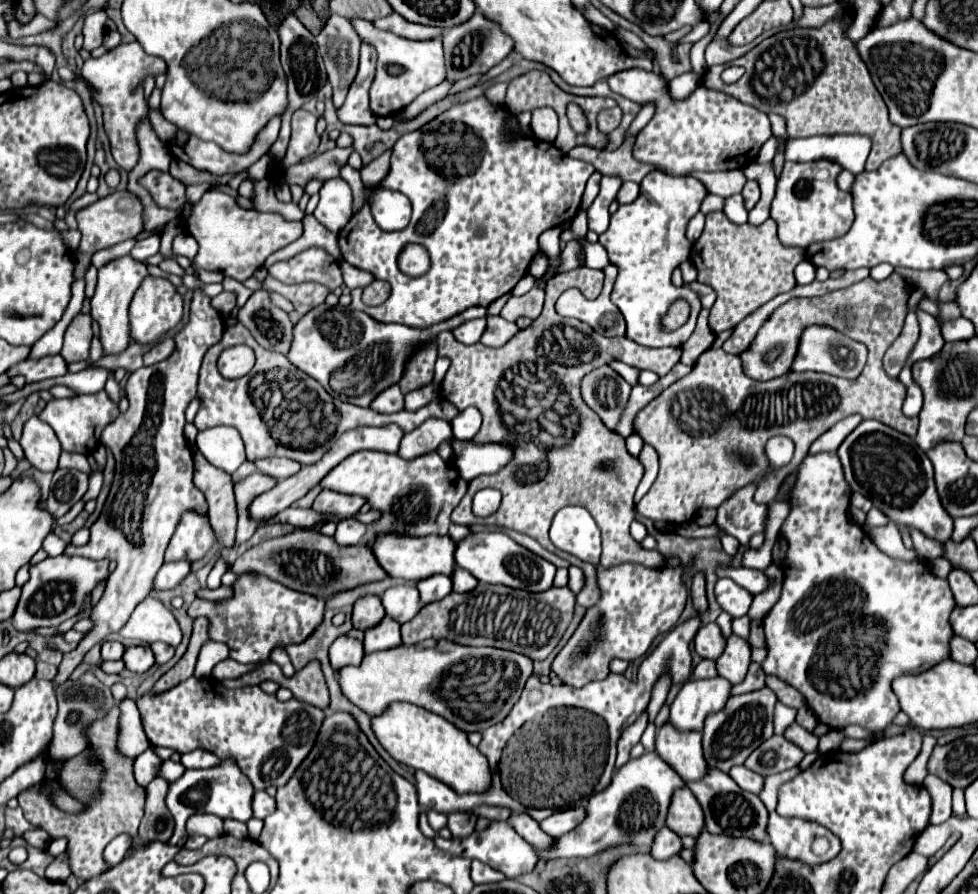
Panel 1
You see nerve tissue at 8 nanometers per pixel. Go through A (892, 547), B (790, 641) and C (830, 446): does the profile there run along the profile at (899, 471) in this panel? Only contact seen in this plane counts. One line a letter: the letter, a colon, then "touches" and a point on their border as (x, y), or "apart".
A: touches (895, 524)
B: touches (848, 484)
C: touches (848, 434)

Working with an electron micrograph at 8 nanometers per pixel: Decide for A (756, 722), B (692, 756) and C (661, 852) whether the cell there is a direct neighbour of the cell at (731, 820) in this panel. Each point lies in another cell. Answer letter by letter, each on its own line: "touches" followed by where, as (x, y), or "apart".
A: touches (718, 769)
B: touches (699, 780)
C: apart

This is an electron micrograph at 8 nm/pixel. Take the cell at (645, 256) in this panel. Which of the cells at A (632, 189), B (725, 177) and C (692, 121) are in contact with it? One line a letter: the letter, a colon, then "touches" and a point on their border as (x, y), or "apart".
A: touches (633, 200)
B: touches (700, 183)
C: touches (672, 174)

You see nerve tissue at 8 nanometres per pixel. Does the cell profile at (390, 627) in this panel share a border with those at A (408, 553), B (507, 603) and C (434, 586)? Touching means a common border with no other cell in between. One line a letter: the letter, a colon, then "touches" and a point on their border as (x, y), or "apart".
A: apart
B: touches (401, 635)
C: apart

